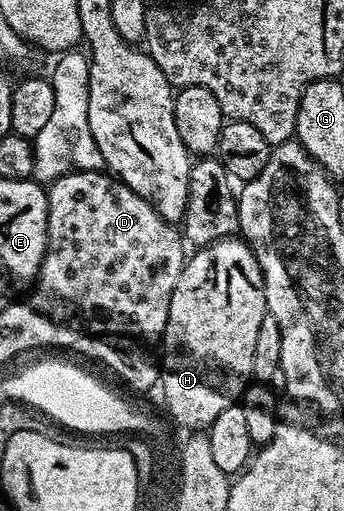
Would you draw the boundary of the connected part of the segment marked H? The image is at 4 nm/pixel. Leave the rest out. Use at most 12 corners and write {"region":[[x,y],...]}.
{"region":[[242,238],[184,262],[163,403],[207,429],[242,400],[268,315]]}

